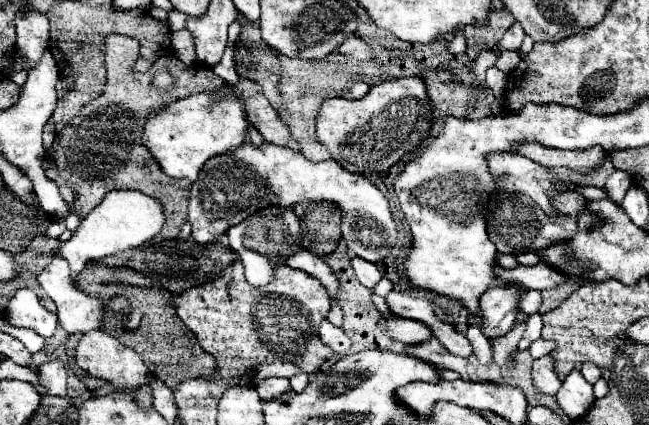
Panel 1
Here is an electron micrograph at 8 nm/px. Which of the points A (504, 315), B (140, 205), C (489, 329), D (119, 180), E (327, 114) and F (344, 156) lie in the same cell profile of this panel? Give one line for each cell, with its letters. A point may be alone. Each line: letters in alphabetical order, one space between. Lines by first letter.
A C
B
D
E F

